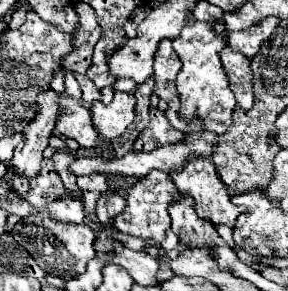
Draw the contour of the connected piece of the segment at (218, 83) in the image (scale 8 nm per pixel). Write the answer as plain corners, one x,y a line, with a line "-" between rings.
195,21
193,25
187,25
177,39
173,39
173,49
175,53
179,55
183,67
181,71
177,73
177,91
181,95
181,115
183,117
201,117
207,125
209,131
213,133
225,133
227,127
231,125
231,113
233,113
233,107
235,107
235,95
231,93
229,89
229,79
225,75
225,69
223,69
223,63
221,63
221,49
227,45
227,29
225,33
217,33
213,27
217,23
215,21

